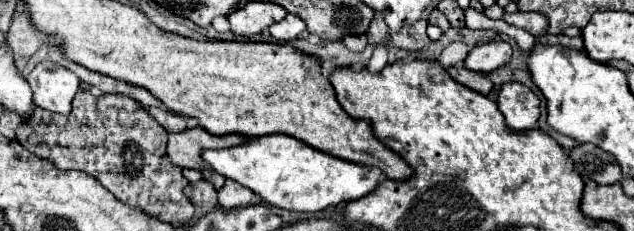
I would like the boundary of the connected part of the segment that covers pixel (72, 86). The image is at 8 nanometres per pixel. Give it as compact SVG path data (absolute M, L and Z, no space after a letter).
M40 62L26 80L34 90L36 106L58 114L70 112L72 98L80 90L78 76L54 62Z

